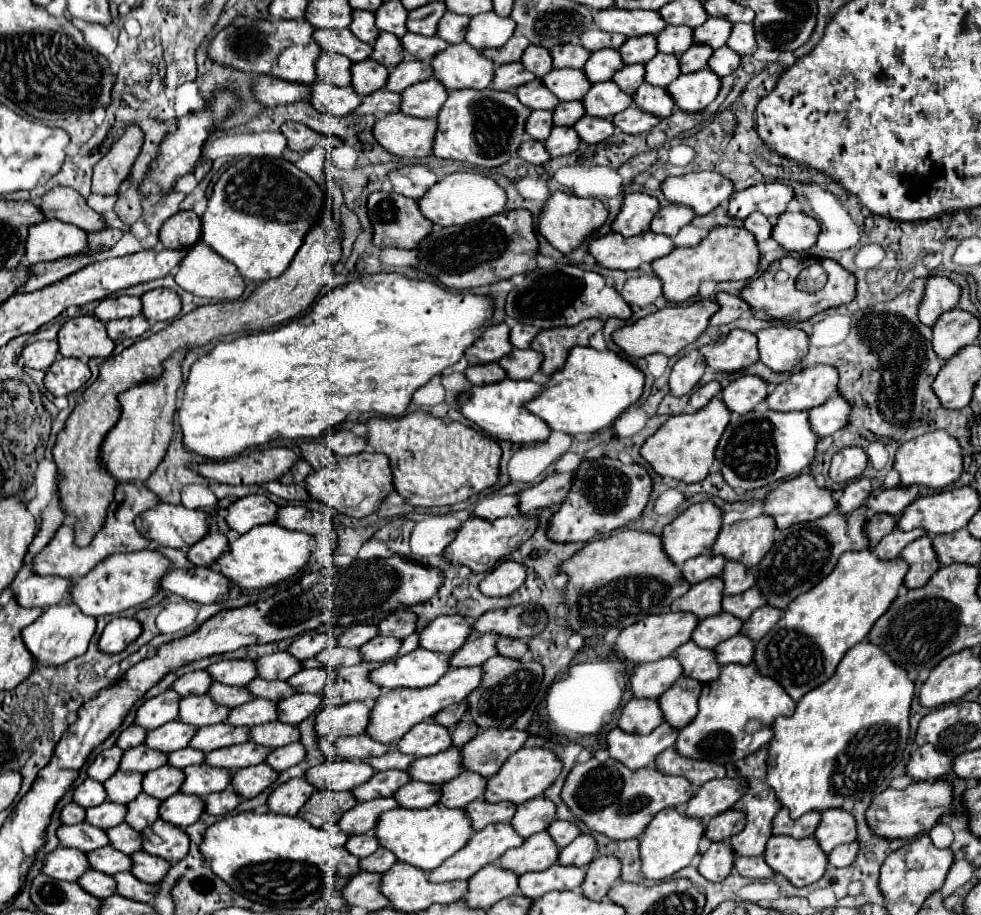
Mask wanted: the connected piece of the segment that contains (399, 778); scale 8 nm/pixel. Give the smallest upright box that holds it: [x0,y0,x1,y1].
[354,770,412,802]

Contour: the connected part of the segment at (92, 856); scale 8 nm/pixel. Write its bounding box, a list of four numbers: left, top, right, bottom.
[88,846,132,876]

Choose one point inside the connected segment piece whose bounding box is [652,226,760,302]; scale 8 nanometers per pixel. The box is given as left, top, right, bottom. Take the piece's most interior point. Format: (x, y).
(727, 253)

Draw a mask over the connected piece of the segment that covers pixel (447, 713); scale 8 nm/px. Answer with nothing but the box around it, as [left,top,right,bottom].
[434,702,468,730]

